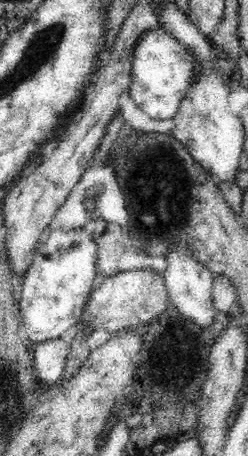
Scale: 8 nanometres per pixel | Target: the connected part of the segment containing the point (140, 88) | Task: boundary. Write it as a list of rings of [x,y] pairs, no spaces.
[[[160,28],[146,30],[132,54],[130,97],[152,119],[170,119],[176,115],[196,70],[193,55],[173,35]]]

